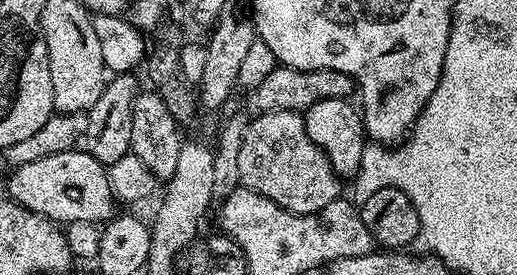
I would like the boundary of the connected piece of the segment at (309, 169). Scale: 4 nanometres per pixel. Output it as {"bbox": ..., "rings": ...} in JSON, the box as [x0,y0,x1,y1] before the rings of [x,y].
{"bbox":[238,111,342,213],"rings":[[[270,111],[266,115],[253,116],[249,120],[246,139],[242,139],[242,147],[238,151],[238,175],[243,188],[253,189],[258,195],[278,203],[278,207],[291,213],[317,213],[322,211],[322,207],[327,207],[342,197],[342,178],[334,171],[330,159],[326,159],[318,143],[314,143],[314,139],[306,135],[303,116],[294,111]]]}

